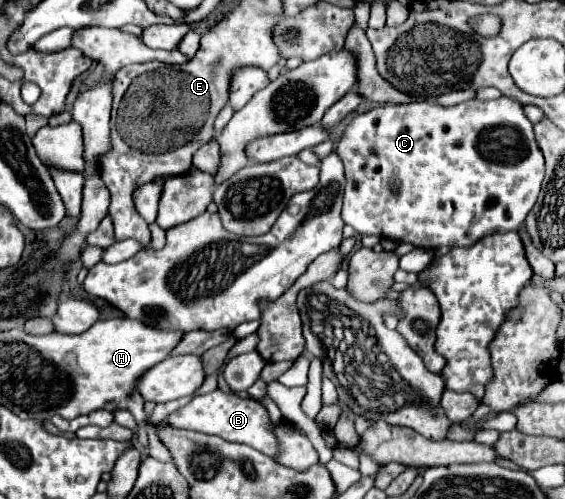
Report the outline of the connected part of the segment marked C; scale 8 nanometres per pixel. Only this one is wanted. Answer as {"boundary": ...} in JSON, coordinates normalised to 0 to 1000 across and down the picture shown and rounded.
{"boundary":[[[842,192],[839,198],[782,214],[775,206],[740,202],[740,206],[719,206],[719,210],[673,210],[665,218],[655,218],[651,226],[641,226],[627,234],[612,259],[609,271],[595,295],[595,307],[602,311],[609,339],[612,339],[612,383],[609,383],[609,419],[605,439],[612,451],[623,451],[634,471],[669,471],[676,479],[694,479],[704,487],[729,487],[743,499],[768,503],[775,495],[835,495],[853,475],[871,467],[899,467],[899,463],[920,463],[927,455],[927,439],[938,427],[938,419],[949,407],[949,395],[956,387],[956,367],[963,359],[963,315],[952,299],[952,287],[945,279],[942,246],[931,238],[927,218],[917,202],[906,202],[899,194],[885,194],[881,202],[855,204]]]}

